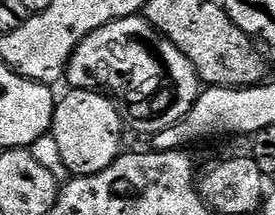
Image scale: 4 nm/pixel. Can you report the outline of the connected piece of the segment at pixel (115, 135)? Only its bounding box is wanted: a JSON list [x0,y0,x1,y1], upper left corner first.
[52,89,123,178]

